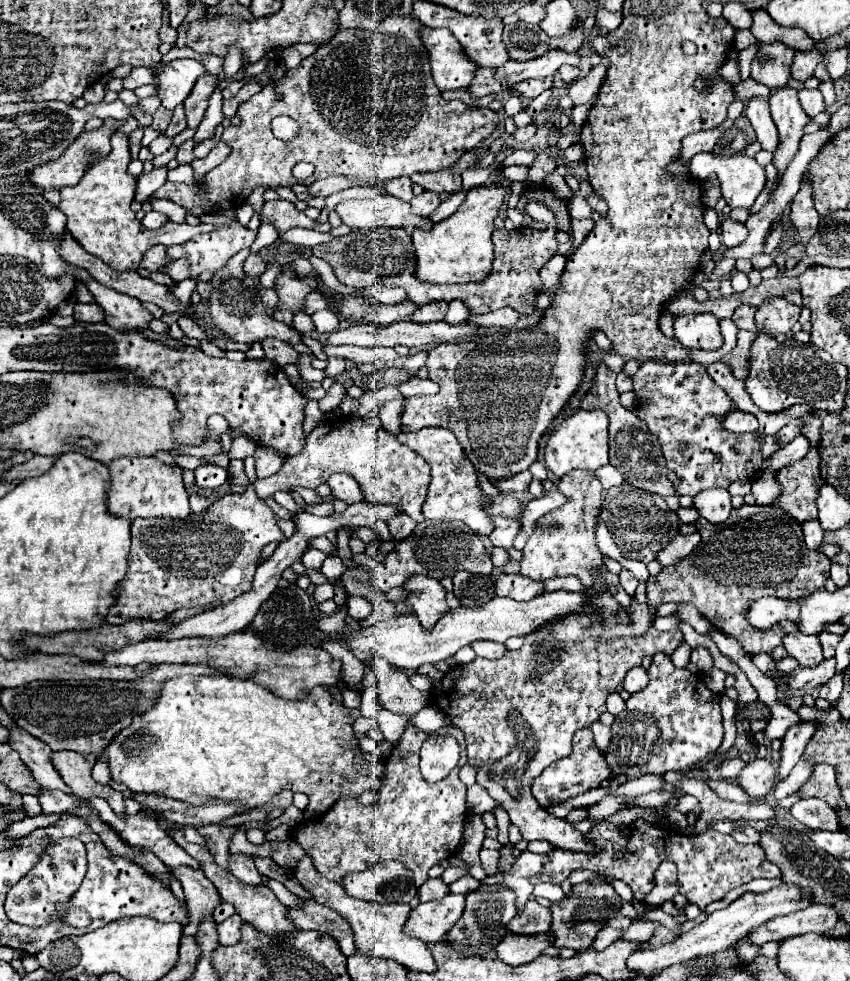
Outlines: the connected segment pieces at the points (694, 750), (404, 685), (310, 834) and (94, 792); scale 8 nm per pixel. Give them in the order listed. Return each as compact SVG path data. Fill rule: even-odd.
M656 654L652 666L648 668L650 682L642 692L632 694L626 700L626 710L616 716L612 722L612 740L604 752L604 760L614 776L624 774L626 778L640 778L646 774L666 774L670 770L694 768L700 760L716 756L722 746L722 714L720 714L720 696L710 692L700 676L690 674L684 668L676 668L668 656Z
M372 658L364 664L370 666L376 674L378 696L380 696L382 708L396 714L410 716L422 710L424 706L428 706L430 692L420 692L414 686L410 686L408 676L400 668L388 664L382 658Z
M408 722L402 738L394 744L386 764L384 764L384 780L382 786L378 790L380 798L374 804L362 804L358 798L340 798L330 810L328 814L324 814L322 818L314 820L314 822L302 822L298 826L294 826L292 838L298 840L298 844L304 848L306 854L312 856L314 868L328 880L332 882L340 882L344 876L348 876L350 872L360 872L370 868L376 862L382 860L398 860L402 862L406 868L410 868L414 872L414 882L416 888L420 888L426 880L428 880L428 870L438 864L444 858L450 858L464 836L464 822L466 822L466 786L460 782L458 778L458 770L466 764L466 740L462 736L462 732L454 726L444 726L438 730L440 734L446 736L454 736L460 744L460 762L458 766L440 782L426 782L418 770L418 752L422 742L428 738L426 732L418 730L414 724Z
M60 750L60 752L52 752L50 760L52 760L52 764L58 770L60 778L72 790L74 796L78 796L78 798L88 798L88 796L106 798L116 814L124 814L124 796L122 796L122 792L116 792L110 786L96 784L90 778L90 770L98 760L94 754L80 754L80 752L72 752L72 750Z

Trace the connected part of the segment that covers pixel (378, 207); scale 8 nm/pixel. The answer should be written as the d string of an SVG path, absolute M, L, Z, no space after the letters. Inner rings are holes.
M376 196L364 200L344 200L336 204L336 214L350 228L376 228L376 226L416 226L430 230L430 218L416 216L408 202L392 196Z

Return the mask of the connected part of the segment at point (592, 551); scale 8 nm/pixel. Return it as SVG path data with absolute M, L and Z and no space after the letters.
M576 470L570 472L568 476L562 476L556 488L568 498L568 502L536 520L534 534L530 536L528 544L522 550L520 574L534 580L546 580L546 576L576 576L582 580L586 588L584 596L588 604L596 608L598 620L602 614L602 622L608 628L618 624L628 624L630 618L628 612L624 612L624 608L606 590L606 582L604 582L606 558L596 544L596 526L602 512L602 500L604 500L604 488L598 476L588 470Z

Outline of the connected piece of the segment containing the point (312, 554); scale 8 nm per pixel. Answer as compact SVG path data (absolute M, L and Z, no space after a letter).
M308 548L308 552L302 556L302 564L306 566L306 568L316 568L316 570L320 570L320 566L327 558L327 554L316 549L316 548Z

